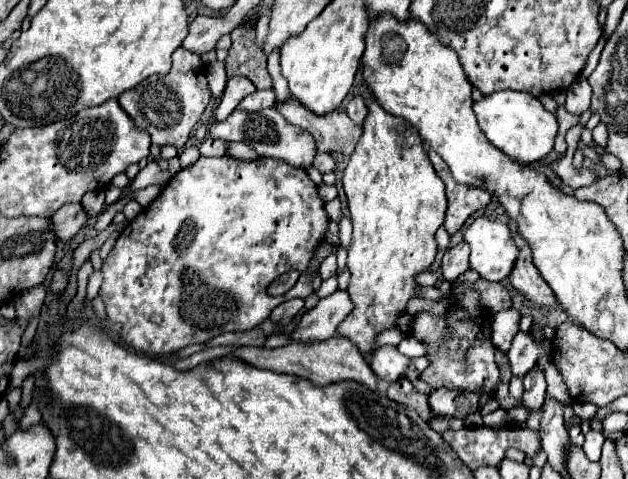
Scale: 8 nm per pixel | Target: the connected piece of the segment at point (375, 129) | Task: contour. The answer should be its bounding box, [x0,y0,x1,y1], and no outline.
[337,99,447,355]

